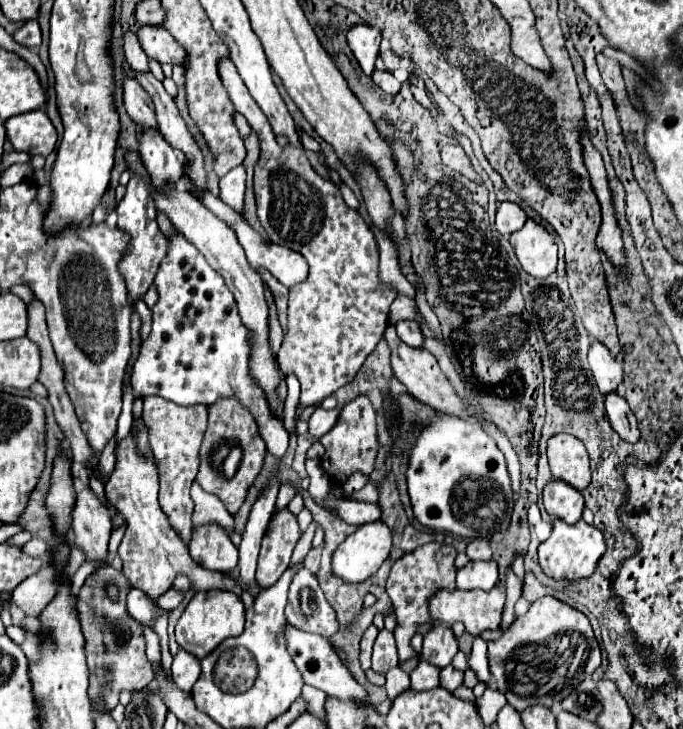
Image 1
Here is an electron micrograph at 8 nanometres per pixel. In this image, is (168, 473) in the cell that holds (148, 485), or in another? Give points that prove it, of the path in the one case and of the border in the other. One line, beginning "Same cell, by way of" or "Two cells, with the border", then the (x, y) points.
Two cells, with the border (154, 460), (158, 466), (158, 476), (160, 479), (158, 500), (161, 504), (161, 509), (169, 518), (173, 529), (177, 530), (183, 541), (188, 544)

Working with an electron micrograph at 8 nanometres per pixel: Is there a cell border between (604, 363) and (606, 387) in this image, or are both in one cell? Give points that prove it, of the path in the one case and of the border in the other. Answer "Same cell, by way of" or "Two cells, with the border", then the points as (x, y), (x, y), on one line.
Same cell, by way of (604, 375)

